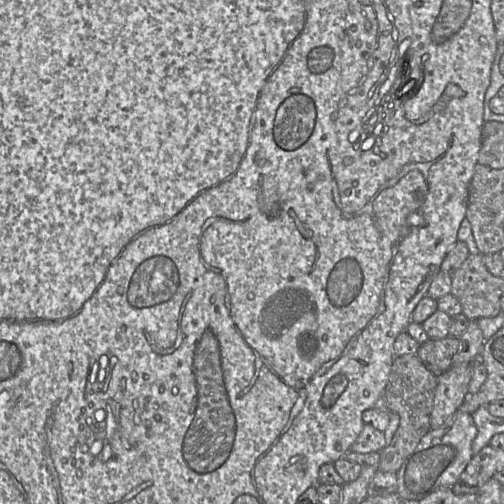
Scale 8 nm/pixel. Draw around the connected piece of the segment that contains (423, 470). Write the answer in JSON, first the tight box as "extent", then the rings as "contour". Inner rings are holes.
{"extent":[397,411,477,500],"contour":[[[456,411],[441,427],[431,429],[397,472],[397,494],[407,500],[421,500],[440,488],[452,488],[474,456],[472,443],[477,436],[472,414]]]}

